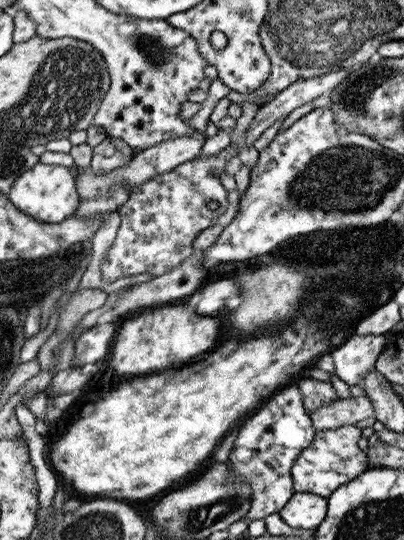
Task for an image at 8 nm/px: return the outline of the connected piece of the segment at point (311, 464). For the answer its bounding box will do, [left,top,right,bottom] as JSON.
[291,425,369,499]

